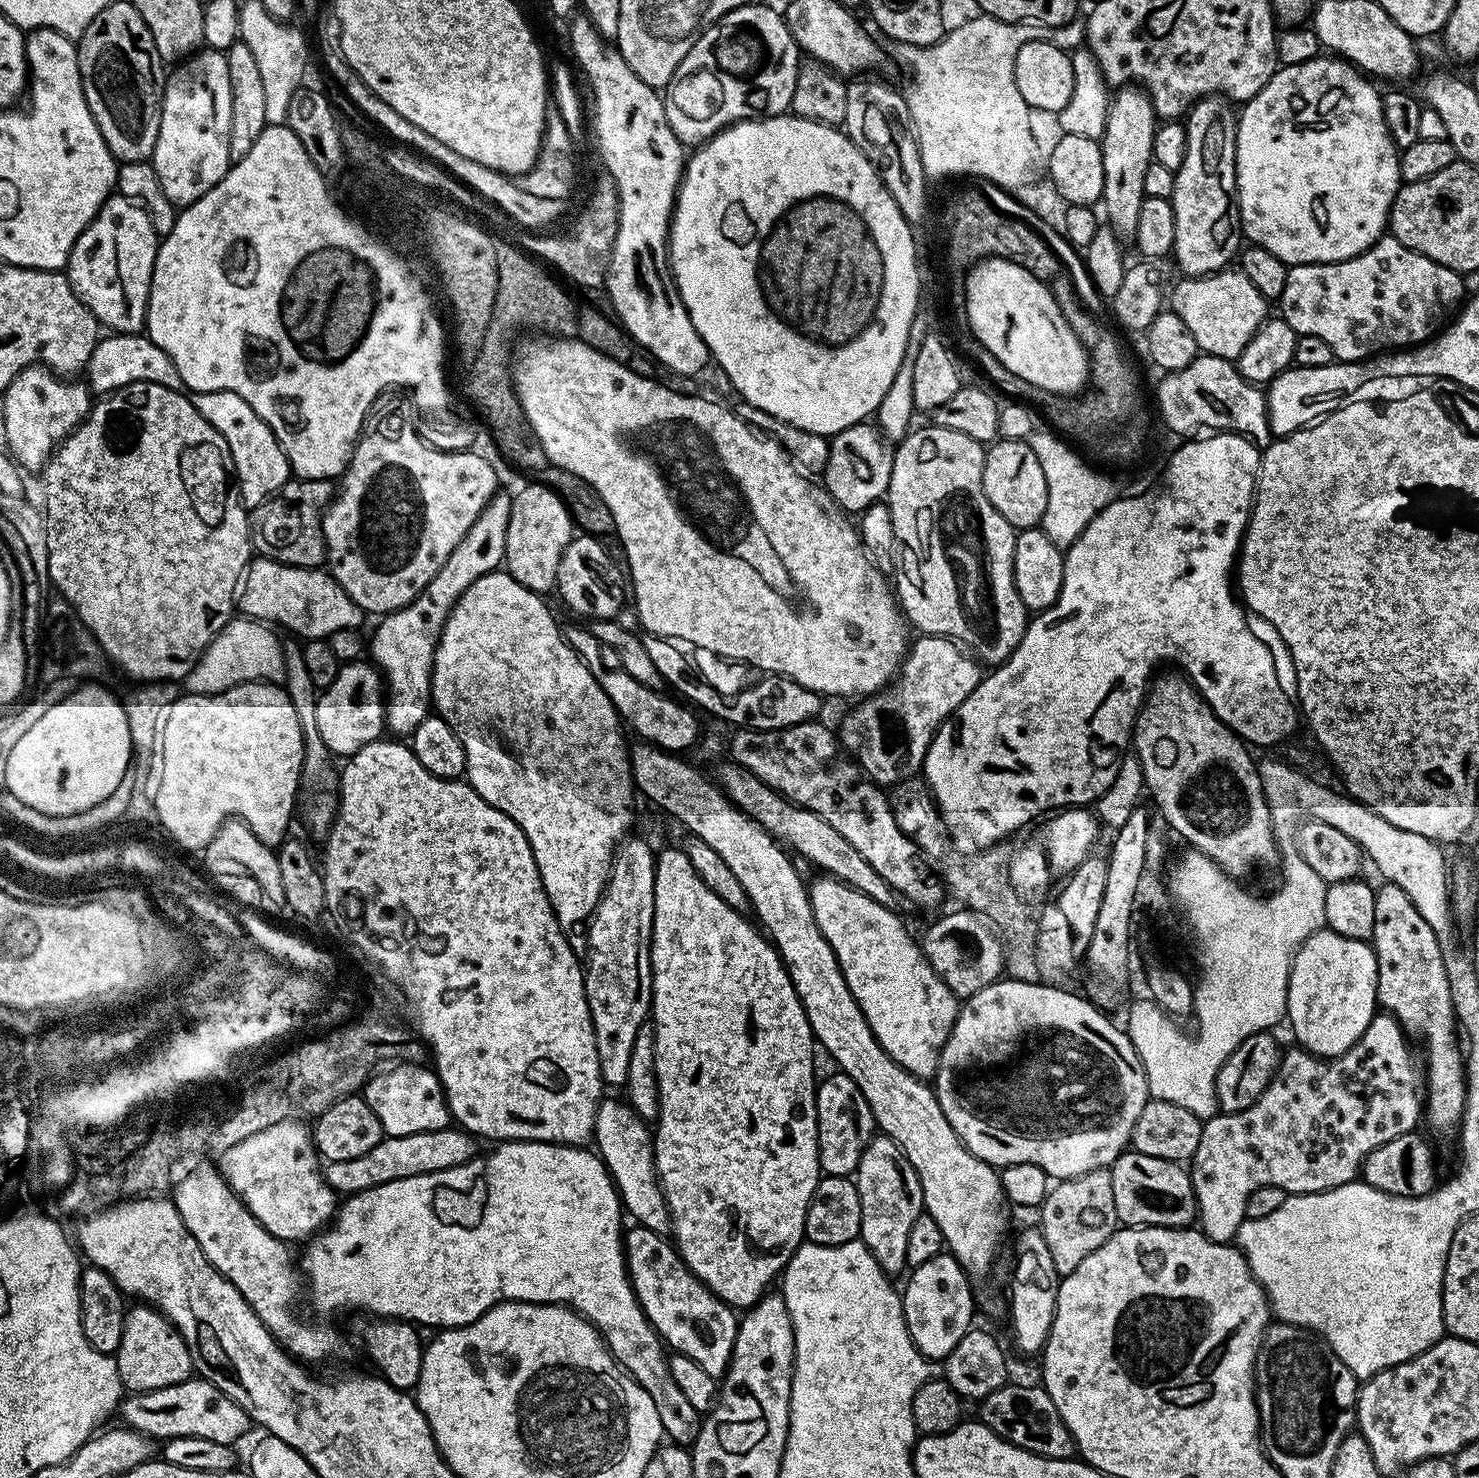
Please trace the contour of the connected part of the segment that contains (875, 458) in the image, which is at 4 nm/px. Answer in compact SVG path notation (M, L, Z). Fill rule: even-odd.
M861 422L846 430L836 433L830 440L830 458L826 470L822 473L822 487L831 494L838 508L843 508L849 514L865 512L871 504L879 504L885 499L890 486L892 473L893 449L889 447L883 436L871 423Z

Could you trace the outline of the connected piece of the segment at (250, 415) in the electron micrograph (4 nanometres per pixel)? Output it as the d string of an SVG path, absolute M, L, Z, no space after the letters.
M193 392L190 399L192 405L202 414L202 418L206 418L206 422L210 422L210 426L214 426L214 430L218 430L218 434L222 434L222 438L226 438L228 453L236 471L240 503L244 505L245 509L257 508L259 504L275 496L283 484L288 483L293 475L293 470L288 465L286 454L282 450L278 438L274 438L274 430L270 430L270 426L266 426L266 422L262 422L262 418L258 418L258 414L254 414L254 406L250 406L250 402L246 402L246 398L238 398L236 392Z

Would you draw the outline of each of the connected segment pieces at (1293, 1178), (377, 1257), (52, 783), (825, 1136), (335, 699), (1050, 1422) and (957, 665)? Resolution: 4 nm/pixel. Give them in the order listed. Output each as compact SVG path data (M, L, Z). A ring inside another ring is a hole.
M1377 1014L1372 1017L1370 1026L1350 1046L1348 1052L1343 1052L1335 1058L1325 1058L1323 1056L1314 1056L1311 1052L1305 1052L1303 1048L1293 1047L1293 1052L1285 1051L1280 1061L1280 1068L1276 1071L1276 1077L1270 1082L1270 1086L1250 1106L1241 1112L1225 1112L1217 1114L1203 1121L1204 1129L1202 1138L1198 1142L1198 1150L1192 1155L1190 1161L1190 1175L1192 1178L1192 1194L1196 1201L1196 1211L1198 1213L1198 1224L1205 1236L1209 1236L1214 1242L1227 1244L1237 1239L1240 1231L1240 1223L1246 1219L1244 1211L1246 1202L1254 1190L1262 1186L1278 1186L1285 1194L1303 1194L1306 1192L1325 1192L1331 1188L1337 1188L1343 1184L1351 1184L1361 1175L1364 1159L1372 1153L1378 1146L1390 1142L1394 1138L1401 1136L1403 1132L1415 1132L1420 1120L1420 1115L1426 1112L1426 1072L1423 1067L1420 1068L1412 1061L1412 1048L1410 1037L1404 1028L1396 1021L1395 1016L1387 1014Z
M513 1140L501 1143L497 1148L500 1148L497 1152L492 1152L489 1156L477 1155L475 1160L457 1168L447 1168L410 1178L398 1178L382 1186L351 1193L345 1199L348 1201L345 1204L343 1201L339 1205L330 1226L307 1241L308 1249L305 1250L304 1257L301 1260L299 1257L298 1260L307 1291L308 1288L312 1291L312 1300L316 1303L317 1310L336 1312L339 1308L357 1308L355 1311L360 1314L371 1314L377 1318L390 1320L406 1320L417 1326L429 1324L432 1330L443 1330L466 1326L482 1314L489 1312L496 1304L502 1304L506 1300L521 1300L527 1304L570 1306L572 1311L579 1312L584 1319L592 1323L603 1336L616 1363L644 1387L646 1394L650 1394L650 1398L654 1398L654 1406L658 1406L658 1414L662 1418L665 1437L671 1443L681 1446L695 1444L696 1436L700 1432L702 1416L694 1410L694 1406L690 1406L690 1401L684 1397L682 1390L678 1390L678 1382L674 1382L668 1369L669 1357L664 1356L666 1345L653 1330L652 1323L646 1318L632 1289L632 1279L628 1277L628 1263L624 1260L624 1232L622 1227L620 1228L620 1216L622 1217L620 1194L612 1182L611 1172L604 1166L604 1161L595 1151L587 1152L587 1147L584 1146L544 1144L540 1140Z
M88 682L85 688L77 687L62 702L50 706L22 738L18 738L10 758L6 758L6 778L3 787L14 794L16 804L25 804L50 818L67 818L90 806L98 806L102 798L110 798L118 790L118 782L129 775L133 763L130 726L122 700L112 692Z
M833 1071L833 1076L828 1076L819 1081L816 1089L816 1121L818 1122L818 1142L820 1143L820 1170L830 1176L851 1177L856 1171L858 1162L866 1150L866 1146L874 1138L877 1131L876 1119L872 1108L866 1102L862 1090L858 1090L856 1083L843 1072Z
M371 662L345 664L328 688L317 695L317 728L333 757L353 756L362 746L381 739L386 732L386 685Z
M1009 1382L994 1390L994 1394L990 1394L985 1400L979 1401L978 1408L979 1423L1022 1450L1049 1456L1052 1460L1070 1460L1077 1455L1076 1443L1066 1422L1062 1422L1058 1414L1058 1406L1054 1406L1050 1394L1042 1386L1031 1388L1028 1384Z
M920 634L911 641L910 647L905 655L904 662L900 666L898 675L893 679L892 683L887 688L881 688L879 692L875 692L872 696L861 699L860 704L856 709L849 711L847 715L839 721L840 732L838 728L838 740L848 752L853 752L855 763L859 764L861 772L868 777L874 784L881 786L895 786L901 784L903 780L911 780L923 769L924 759L928 753L930 742L936 736L936 732L940 725L958 710L958 706L962 706L962 702L966 702L966 698L970 698L970 694L979 686L982 679L981 665L961 645L957 644L955 640L949 640L947 636L929 636L927 634Z

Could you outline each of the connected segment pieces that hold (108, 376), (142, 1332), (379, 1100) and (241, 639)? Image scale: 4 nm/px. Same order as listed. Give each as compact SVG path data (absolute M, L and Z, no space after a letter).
M108 334L105 340L104 337L97 339L86 369L86 383L97 397L103 398L127 384L145 378L162 378L167 388L181 387L180 375L171 358L153 340L148 339L147 335Z
M140 1302L137 1308L129 1307L124 1313L122 1342L114 1353L118 1374L129 1393L162 1390L166 1386L181 1384L193 1375L194 1369L190 1350L178 1329L156 1311L155 1308Z
M400 1062L395 1066L388 1066L380 1070L385 1070L385 1072L377 1071L369 1076L367 1084L364 1085L362 1098L370 1106L370 1110L374 1110L374 1114L378 1118L385 1136L422 1134L423 1132L433 1132L434 1130L442 1130L449 1127L450 1113L448 1104L444 1100L444 1087L440 1085L440 1079L436 1077L435 1071L431 1067L420 1067L424 1066L417 1066L412 1062Z
M233 618L208 643L208 648L192 665L186 677L187 691L192 694L215 694L235 684L280 682L284 679L284 650L267 623L251 618Z

